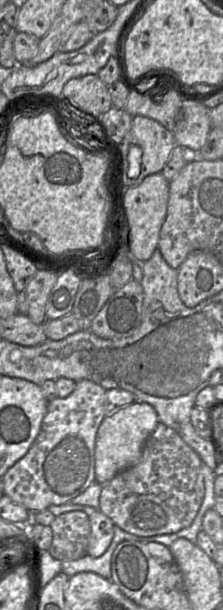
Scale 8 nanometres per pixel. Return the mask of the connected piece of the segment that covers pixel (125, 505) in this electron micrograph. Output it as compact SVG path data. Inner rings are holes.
M158 423L146 440L139 461L102 484L99 510L115 525L137 536L149 537L176 533L193 522L202 504L205 493L201 471L202 461L200 456L184 442L179 432L163 423Z

